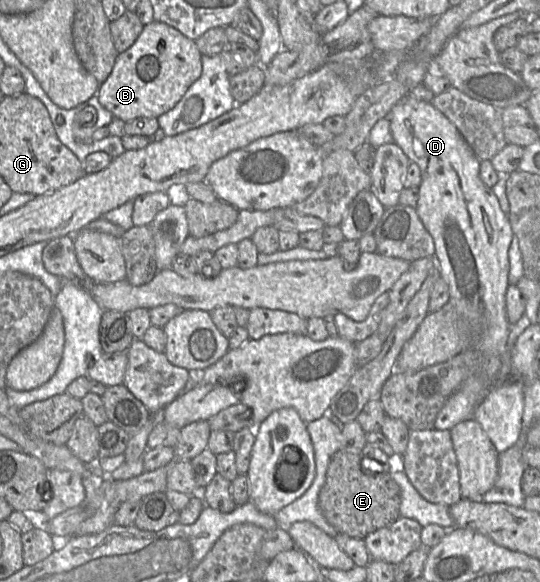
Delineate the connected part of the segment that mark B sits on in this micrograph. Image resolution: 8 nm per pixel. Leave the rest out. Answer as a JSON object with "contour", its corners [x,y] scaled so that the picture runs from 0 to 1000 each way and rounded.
{"contour":[[[283,36],[267,48],[250,74],[228,91],[220,91],[206,127],[185,144],[180,158],[185,179],[209,199],[230,210],[252,203],[287,203],[320,187],[350,149],[374,125],[374,93],[361,70],[346,65],[307,40]]]}

